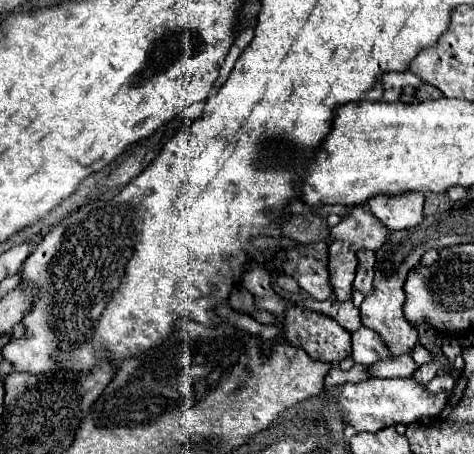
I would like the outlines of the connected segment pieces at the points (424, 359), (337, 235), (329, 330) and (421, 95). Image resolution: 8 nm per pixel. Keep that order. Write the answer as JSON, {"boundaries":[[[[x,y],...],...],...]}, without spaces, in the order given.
{"boundaries":[[[[415,344],[413,346],[413,352],[411,352],[411,358],[417,362],[418,366],[421,366],[432,361],[433,355],[421,344]]],[[[363,206],[351,208],[349,214],[341,216],[341,222],[331,228],[333,242],[329,244],[329,270],[331,270],[331,286],[335,290],[337,300],[345,302],[351,298],[351,284],[353,284],[353,276],[355,276],[355,268],[357,268],[355,252],[361,248],[379,250],[385,244],[387,234],[389,234],[389,230]]],[[[289,306],[283,312],[283,318],[285,318],[283,320],[283,338],[293,346],[303,348],[311,358],[337,364],[341,358],[351,354],[351,344],[349,344],[351,334],[339,322],[335,322],[333,318],[329,318],[321,312],[313,312],[305,306]]],[[[421,84],[419,88],[417,88],[417,92],[415,92],[415,98],[417,100],[435,100],[435,98],[441,98],[443,94],[437,90],[437,88],[433,88],[433,86],[429,86],[429,84]]]]}

